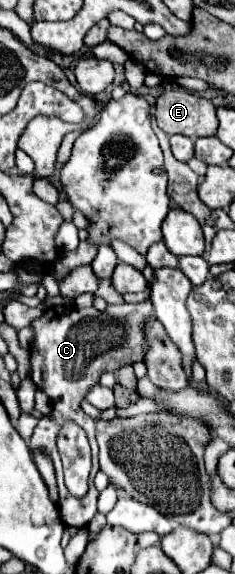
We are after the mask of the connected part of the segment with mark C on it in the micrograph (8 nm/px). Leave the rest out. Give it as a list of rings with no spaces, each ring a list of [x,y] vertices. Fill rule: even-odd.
[[[150,300],[138,302],[138,304],[108,304],[104,312],[88,306],[88,308],[78,308],[78,306],[52,306],[44,312],[42,318],[32,322],[34,328],[34,342],[32,342],[32,352],[30,352],[30,362],[32,362],[32,378],[36,380],[38,388],[44,390],[50,396],[52,402],[52,414],[44,416],[38,420],[38,426],[34,428],[34,434],[30,438],[28,448],[30,450],[42,450],[52,462],[56,478],[58,478],[58,488],[60,488],[60,518],[64,520],[66,526],[76,526],[82,528],[86,526],[94,514],[96,514],[96,500],[98,500],[98,490],[94,486],[94,476],[98,472],[98,444],[96,444],[96,420],[86,416],[84,410],[80,408],[80,402],[84,394],[98,382],[98,378],[104,372],[116,372],[120,366],[126,364],[136,364],[142,362],[146,352],[148,352],[148,342],[146,336],[142,334],[146,330],[146,320],[154,318],[154,308]],[[66,422],[76,422],[88,436],[90,446],[92,446],[92,472],[90,472],[90,490],[82,498],[74,498],[66,484],[64,484],[63,465],[58,448],[56,448],[56,436],[62,424]]]

